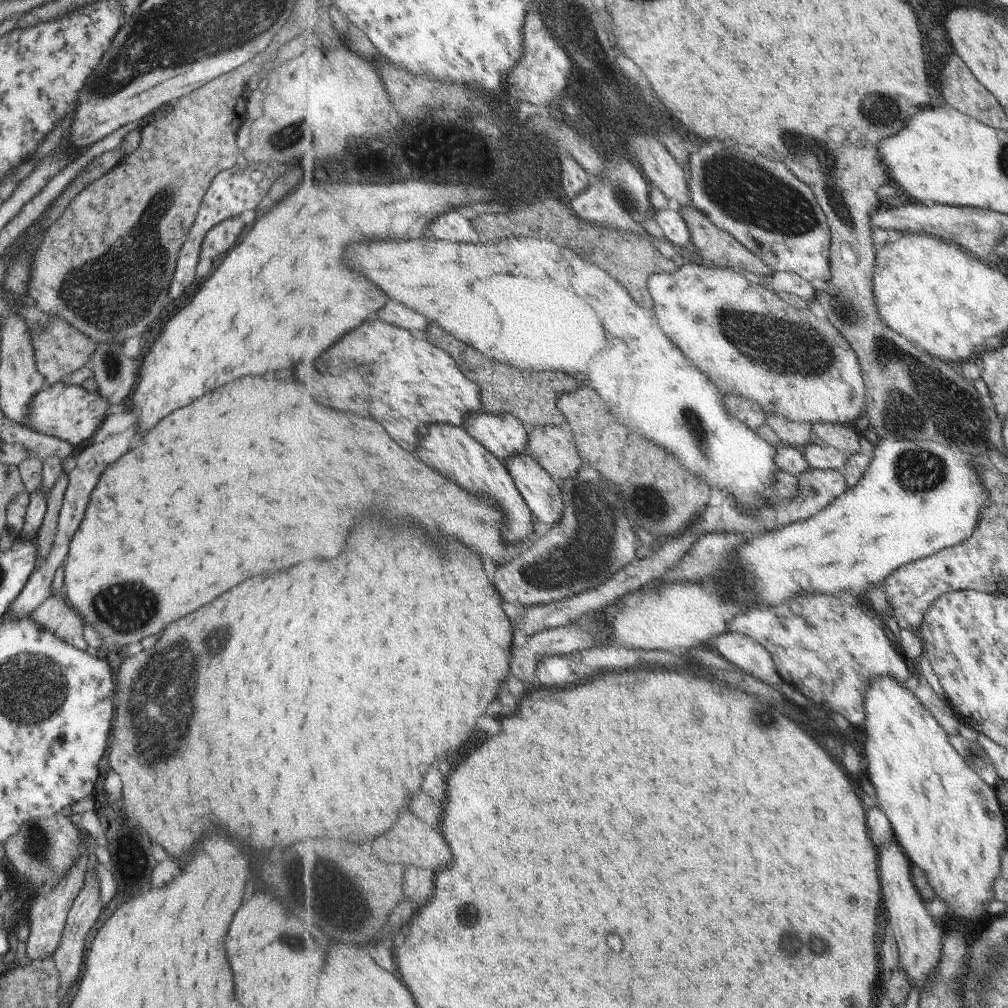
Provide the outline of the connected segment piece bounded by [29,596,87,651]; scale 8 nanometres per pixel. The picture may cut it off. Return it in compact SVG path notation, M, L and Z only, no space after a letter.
M62 597L47 598L29 614L29 618L55 638L61 638L65 644L77 650L86 650L82 620Z

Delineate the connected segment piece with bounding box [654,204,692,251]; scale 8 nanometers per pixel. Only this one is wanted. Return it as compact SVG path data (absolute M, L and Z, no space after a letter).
M672 204L665 210L654 213L654 219L663 230L666 240L681 251L681 246L692 242L689 226L677 205Z

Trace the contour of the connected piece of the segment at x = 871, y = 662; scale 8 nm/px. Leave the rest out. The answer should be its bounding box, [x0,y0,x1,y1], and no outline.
[731,594,911,726]

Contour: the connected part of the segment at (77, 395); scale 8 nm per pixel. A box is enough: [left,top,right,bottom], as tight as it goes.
[25,382,107,447]

